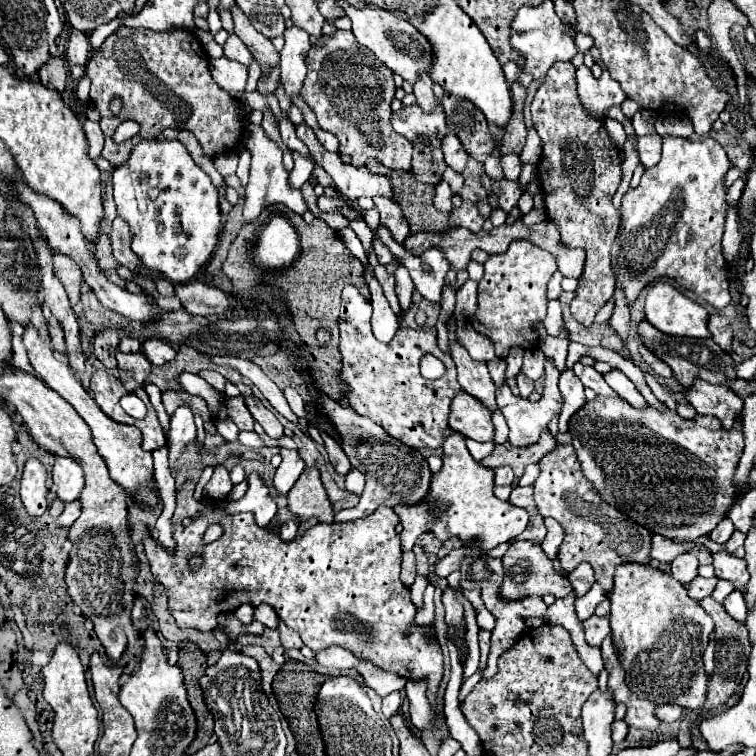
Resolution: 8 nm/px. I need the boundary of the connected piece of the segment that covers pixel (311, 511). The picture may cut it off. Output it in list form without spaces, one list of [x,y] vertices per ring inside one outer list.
[[[316,467],[304,469],[294,487],[288,493],[288,509],[300,519],[306,521],[316,517],[319,522],[333,523],[334,511],[328,501],[326,489],[320,481],[320,473]]]

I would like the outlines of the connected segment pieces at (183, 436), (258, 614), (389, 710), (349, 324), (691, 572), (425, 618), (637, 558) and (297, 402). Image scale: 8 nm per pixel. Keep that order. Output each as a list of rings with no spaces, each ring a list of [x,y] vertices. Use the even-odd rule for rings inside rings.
[[[178,407],[170,421],[170,463],[176,463],[184,447],[196,439],[196,425],[190,407]]]
[[[268,605],[256,607],[256,609],[254,609],[254,619],[260,621],[260,623],[264,623],[266,627],[276,627],[276,623],[278,623],[276,613],[274,613],[272,607],[268,607]]]
[[[398,691],[390,693],[388,697],[384,697],[382,699],[382,713],[384,713],[384,717],[390,719],[392,715],[396,715],[400,711],[400,703],[402,703],[402,697],[400,697]]]
[[[354,285],[344,287],[342,307],[340,307],[340,353],[342,353],[342,373],[340,377],[348,385],[350,407],[380,423],[388,435],[408,443],[412,449],[436,449],[444,443],[444,431],[448,429],[448,407],[460,385],[456,381],[456,367],[452,357],[440,351],[436,335],[424,329],[398,329],[390,343],[380,343],[370,329],[372,305],[366,301]],[[424,355],[438,357],[446,373],[436,379],[424,379],[420,375],[420,359]]]
[[[682,553],[672,561],[672,577],[682,585],[688,585],[694,577],[698,577],[698,559],[692,553]]]
[[[428,585],[424,591],[424,609],[418,609],[414,618],[417,625],[428,625],[434,619],[434,587]]]
[[[556,445],[554,451],[540,459],[540,475],[534,481],[534,501],[542,517],[554,517],[564,527],[564,541],[558,559],[566,573],[574,571],[582,561],[590,563],[596,581],[610,591],[614,587],[614,571],[620,563],[650,563],[650,531],[634,523],[618,509],[610,507],[590,485],[580,469],[580,461],[572,445]]]
[[[286,387],[282,393],[284,393],[284,397],[286,397],[286,401],[288,401],[290,409],[292,409],[298,417],[306,417],[306,415],[308,415],[308,411],[306,411],[306,405],[304,405],[302,397],[300,397],[292,387]]]

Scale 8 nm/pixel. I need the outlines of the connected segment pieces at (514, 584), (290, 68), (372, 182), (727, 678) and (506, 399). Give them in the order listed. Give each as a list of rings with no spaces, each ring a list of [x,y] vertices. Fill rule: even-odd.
[[[514,541],[504,555],[504,571],[506,573],[504,573],[504,583],[502,583],[500,593],[508,601],[516,601],[526,595],[540,595],[542,597],[546,593],[552,593],[556,599],[564,599],[566,595],[572,593],[568,579],[554,575],[552,561],[546,557],[546,553],[542,551],[542,547],[536,541]]]
[[[292,25],[284,31],[284,39],[286,39],[286,45],[280,53],[280,69],[282,69],[282,85],[286,89],[286,93],[290,97],[298,95],[300,93],[300,87],[302,87],[302,81],[304,81],[304,75],[306,75],[306,55],[310,51],[310,35]]]
[[[306,123],[296,125],[296,135],[306,143],[314,161],[334,179],[336,189],[340,189],[352,199],[374,197],[374,195],[392,199],[392,185],[388,183],[384,175],[372,175],[370,171],[366,171],[366,167],[358,169],[358,167],[342,163],[338,153],[330,153],[320,145],[314,131]]]
[[[704,597],[700,601],[702,609],[714,619],[714,631],[712,631],[712,639],[716,641],[716,667],[714,667],[714,673],[710,675],[710,681],[708,681],[708,693],[706,693],[706,703],[700,711],[700,719],[710,715],[710,713],[716,713],[722,709],[724,703],[730,703],[736,695],[736,685],[744,685],[746,679],[748,679],[748,655],[750,655],[750,641],[748,641],[748,629],[744,623],[740,621],[734,621],[726,609],[722,607],[722,603],[714,601],[712,597]]]
[[[548,375],[542,399],[538,403],[530,403],[522,397],[512,395],[506,383],[496,389],[496,401],[510,429],[508,441],[514,447],[532,445],[540,437],[540,431],[550,423],[554,415],[558,415],[562,407],[558,391],[558,375]]]

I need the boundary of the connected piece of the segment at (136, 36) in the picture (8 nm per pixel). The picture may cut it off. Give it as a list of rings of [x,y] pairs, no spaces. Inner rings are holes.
[[[120,27],[104,41],[102,49],[92,55],[86,65],[86,73],[92,81],[90,99],[100,111],[100,127],[106,139],[102,157],[112,165],[124,163],[136,141],[160,137],[164,129],[192,131],[204,153],[210,157],[230,151],[238,139],[244,137],[244,123],[238,117],[238,101],[212,79],[208,57],[192,31]],[[114,97],[122,99],[120,113],[110,111]],[[126,119],[136,121],[140,131],[124,143],[114,143],[112,133]]]

